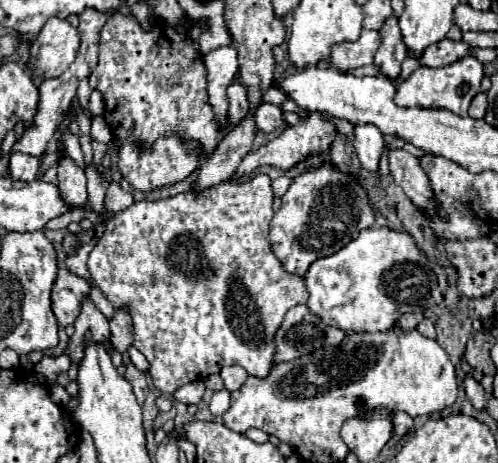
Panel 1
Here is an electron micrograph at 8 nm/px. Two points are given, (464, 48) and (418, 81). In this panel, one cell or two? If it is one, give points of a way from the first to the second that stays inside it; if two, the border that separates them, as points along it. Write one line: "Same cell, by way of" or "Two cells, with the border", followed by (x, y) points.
Two cells, with the border (420, 65), (433, 68), (445, 67), (471, 54)

